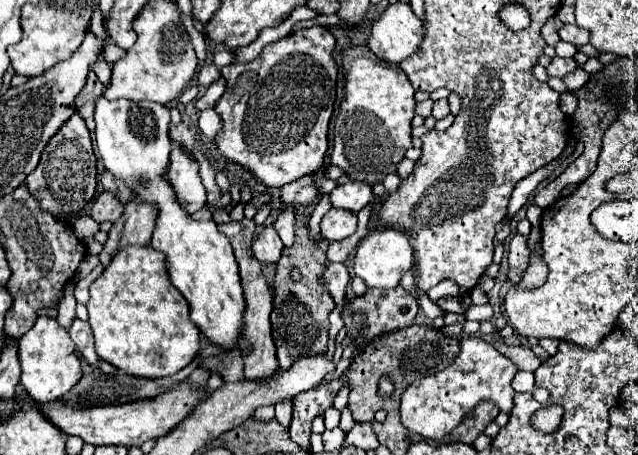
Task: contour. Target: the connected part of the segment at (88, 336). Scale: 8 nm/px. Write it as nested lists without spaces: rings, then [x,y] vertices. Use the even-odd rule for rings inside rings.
[[[74,319],[74,321],[72,321],[72,327],[68,329],[68,333],[70,333],[72,341],[76,343],[78,351],[84,355],[84,359],[86,359],[88,363],[92,363],[94,367],[98,367],[100,357],[98,357],[96,351],[94,351],[94,337],[92,337],[90,325],[84,323],[84,321],[80,321],[80,319]]]

